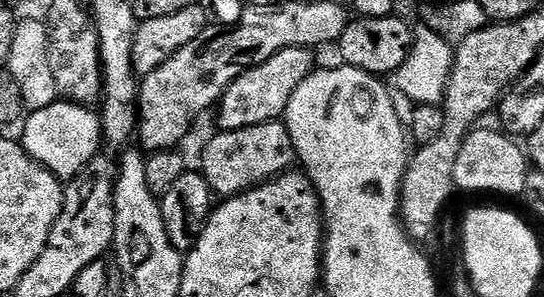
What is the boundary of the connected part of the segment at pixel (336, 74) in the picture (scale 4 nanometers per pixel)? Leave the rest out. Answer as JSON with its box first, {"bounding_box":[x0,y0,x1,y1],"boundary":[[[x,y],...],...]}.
{"bounding_box":[285,65,409,223],"boundary":[[[338,65],[328,71],[312,71],[297,93],[289,97],[285,122],[293,137],[295,154],[300,164],[304,163],[305,174],[319,192],[323,213],[331,223],[396,223],[401,219],[401,196],[403,178],[407,172],[409,135],[405,123],[395,112],[392,92],[382,78],[365,73],[356,67]]]}

